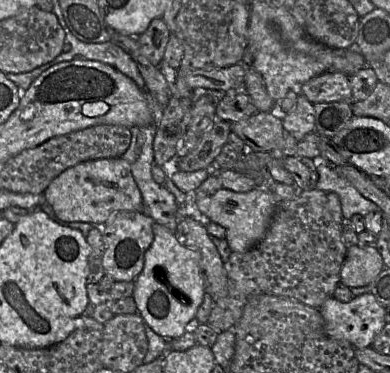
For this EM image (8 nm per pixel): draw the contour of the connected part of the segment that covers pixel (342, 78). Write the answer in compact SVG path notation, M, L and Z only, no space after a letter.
M324 72L303 83L298 91L312 104L340 100L352 102L349 76L340 72Z

